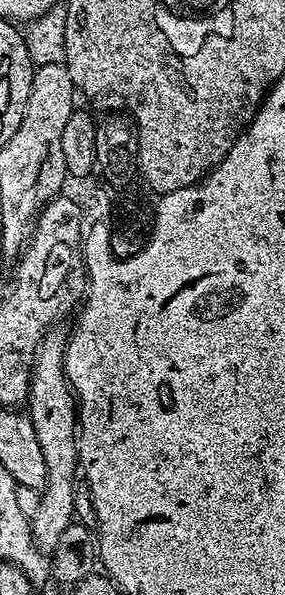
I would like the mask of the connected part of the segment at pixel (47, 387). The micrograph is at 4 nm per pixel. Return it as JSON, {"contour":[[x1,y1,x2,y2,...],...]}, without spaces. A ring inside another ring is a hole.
{"contour":[[46,332,37,354,33,356,33,372,29,374,29,399,27,416,31,419,35,436,39,438,39,447,43,451,43,463,47,465,47,483,40,490,41,502,39,511,31,518,33,527,33,542,42,551,52,551,59,543,59,535,68,525,74,524,75,514,75,483,79,478,79,462,77,459,77,405,75,394,65,378,65,343,66,334]]}

